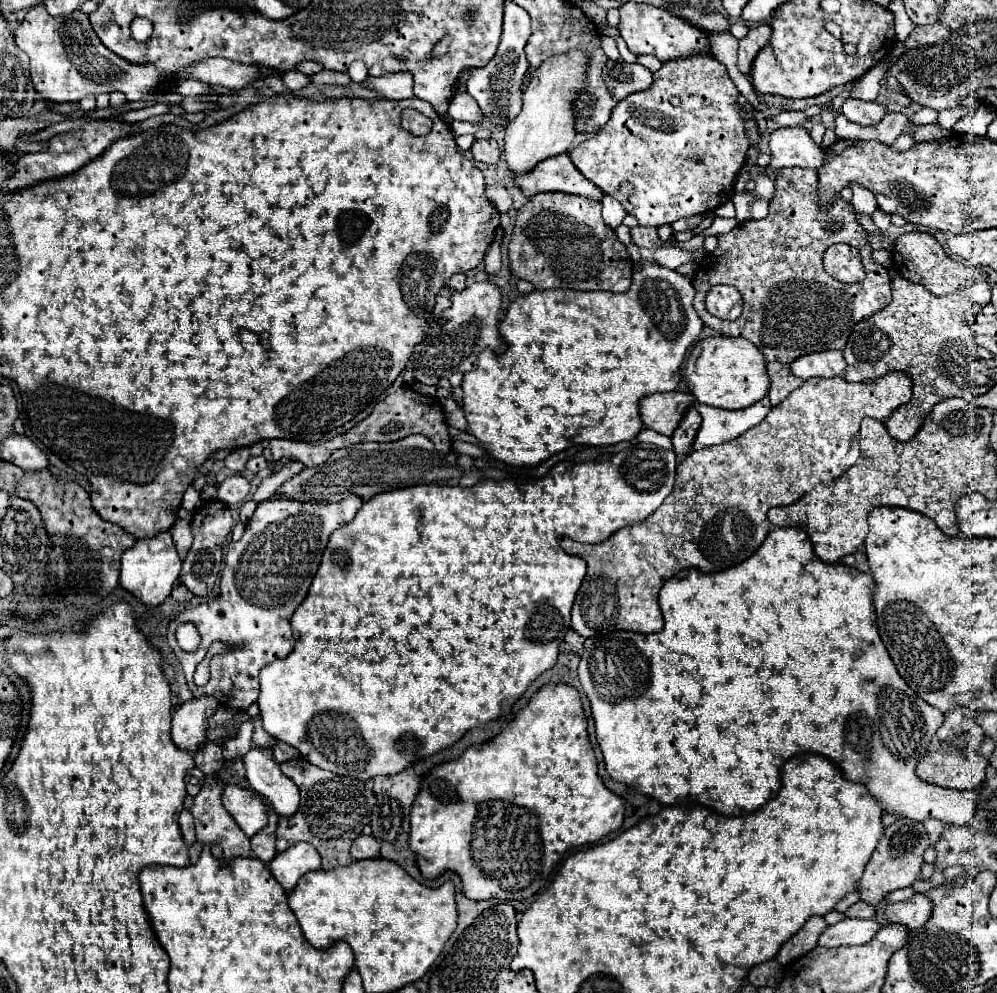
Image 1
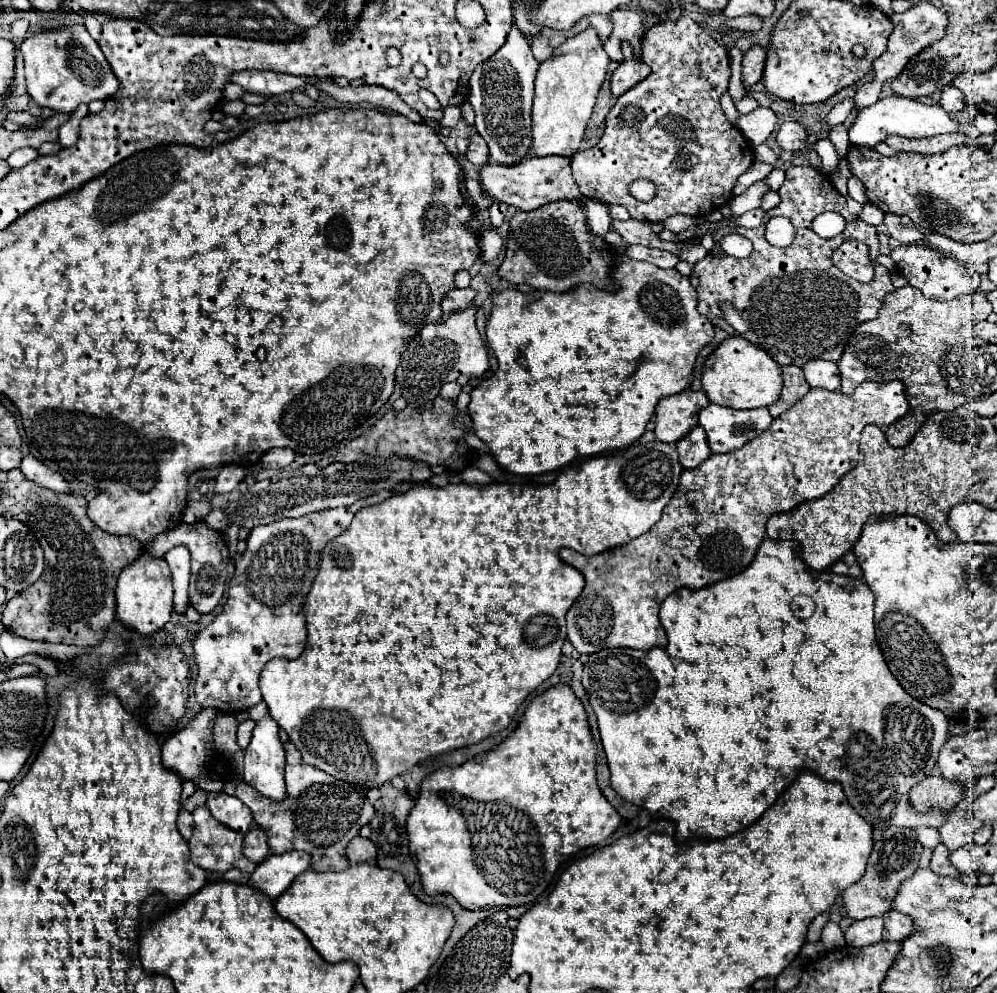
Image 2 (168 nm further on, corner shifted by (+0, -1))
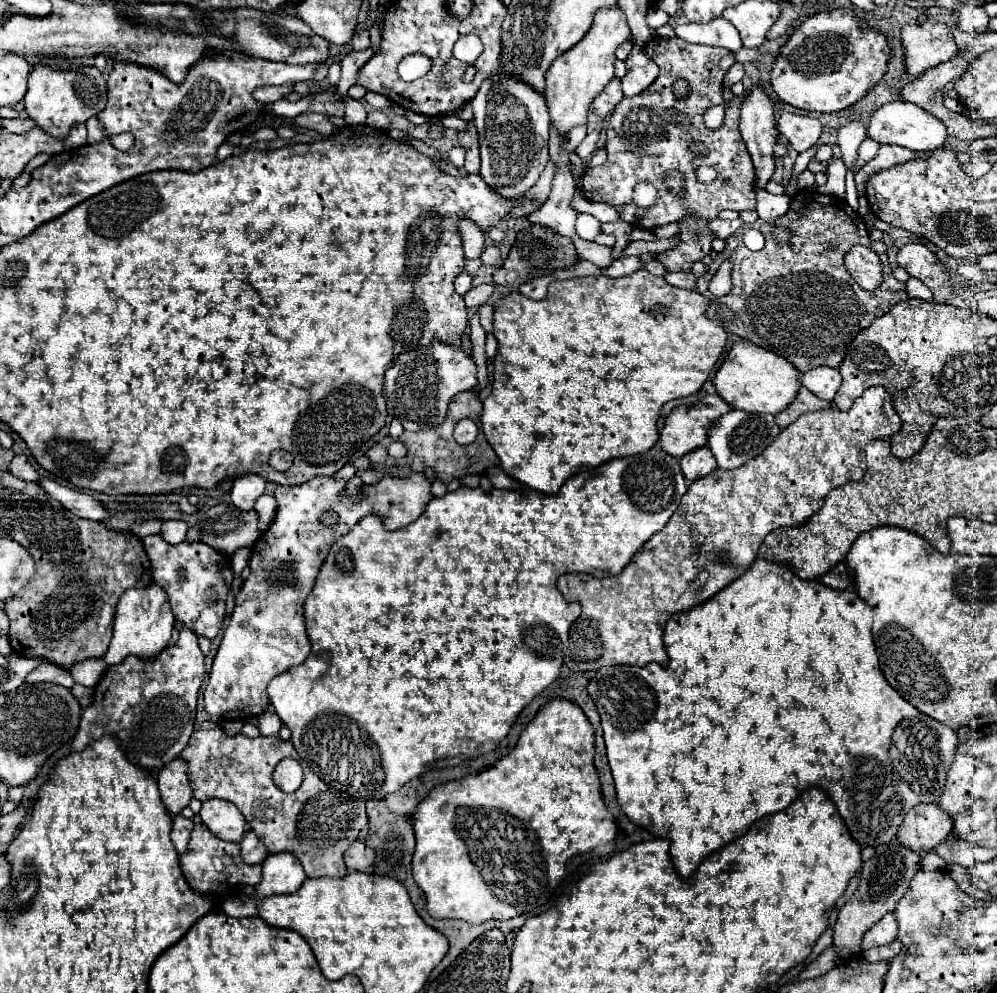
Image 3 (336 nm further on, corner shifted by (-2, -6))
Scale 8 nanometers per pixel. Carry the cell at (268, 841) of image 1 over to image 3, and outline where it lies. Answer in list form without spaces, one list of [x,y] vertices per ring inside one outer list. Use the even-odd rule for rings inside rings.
[[[252,830],[244,834],[240,848],[242,848],[242,860],[246,864],[262,864],[264,858],[268,856],[266,846],[260,842],[260,838],[256,838],[256,834],[252,834]]]

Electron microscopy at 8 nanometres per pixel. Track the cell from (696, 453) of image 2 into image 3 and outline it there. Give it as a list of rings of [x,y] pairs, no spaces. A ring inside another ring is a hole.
[[[698,448],[680,460],[680,468],[682,468],[682,474],[686,476],[686,480],[692,482],[692,480],[704,478],[706,474],[714,472],[716,460],[708,448]]]

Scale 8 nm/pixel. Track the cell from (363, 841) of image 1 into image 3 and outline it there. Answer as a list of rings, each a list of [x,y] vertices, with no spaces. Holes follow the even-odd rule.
[[[356,840],[352,846],[344,852],[344,862],[348,870],[358,870],[358,872],[372,872],[374,866],[374,850],[368,848],[364,842]]]

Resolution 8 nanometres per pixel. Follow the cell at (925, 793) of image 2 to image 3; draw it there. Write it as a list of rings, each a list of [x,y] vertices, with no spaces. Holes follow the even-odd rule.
[[[920,804],[912,808],[898,828],[896,838],[902,846],[926,854],[952,834],[952,820],[938,804]]]

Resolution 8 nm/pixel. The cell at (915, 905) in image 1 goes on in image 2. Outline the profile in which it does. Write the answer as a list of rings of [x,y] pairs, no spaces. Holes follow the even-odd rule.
[[[888,911],[884,917],[884,941],[904,941],[912,933],[912,921],[910,917],[898,913],[898,911]]]

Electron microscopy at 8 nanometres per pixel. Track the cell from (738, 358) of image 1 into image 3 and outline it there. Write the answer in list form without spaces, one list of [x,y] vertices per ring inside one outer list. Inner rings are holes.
[[[738,340],[726,354],[720,370],[716,372],[714,386],[718,394],[736,410],[766,412],[776,416],[796,400],[796,394],[800,390],[798,374],[800,372],[794,366],[790,366],[790,362],[784,356],[764,350],[748,340]]]

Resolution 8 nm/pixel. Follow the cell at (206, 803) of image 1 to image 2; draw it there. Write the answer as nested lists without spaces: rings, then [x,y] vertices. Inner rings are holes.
[[[206,805],[196,807],[192,815],[194,815],[194,835],[188,843],[190,843],[192,861],[198,867],[206,871],[218,871],[218,873],[226,873],[232,867],[242,869],[246,873],[252,873],[256,869],[258,863],[246,859],[246,855],[242,853],[244,835],[232,831],[230,827],[222,825],[220,821],[214,821]],[[224,847],[232,849],[234,857],[230,861],[222,857]]]

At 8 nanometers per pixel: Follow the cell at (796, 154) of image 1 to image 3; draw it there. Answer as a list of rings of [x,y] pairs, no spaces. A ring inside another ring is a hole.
[[[788,112],[778,118],[776,128],[782,136],[790,140],[790,146],[796,152],[804,152],[812,148],[822,134],[820,120],[812,116],[800,116],[800,114],[788,114]]]

